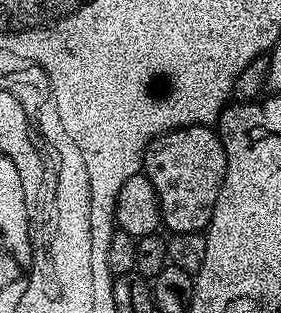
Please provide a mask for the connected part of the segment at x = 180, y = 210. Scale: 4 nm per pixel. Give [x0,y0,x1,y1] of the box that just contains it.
[142,126,227,233]

